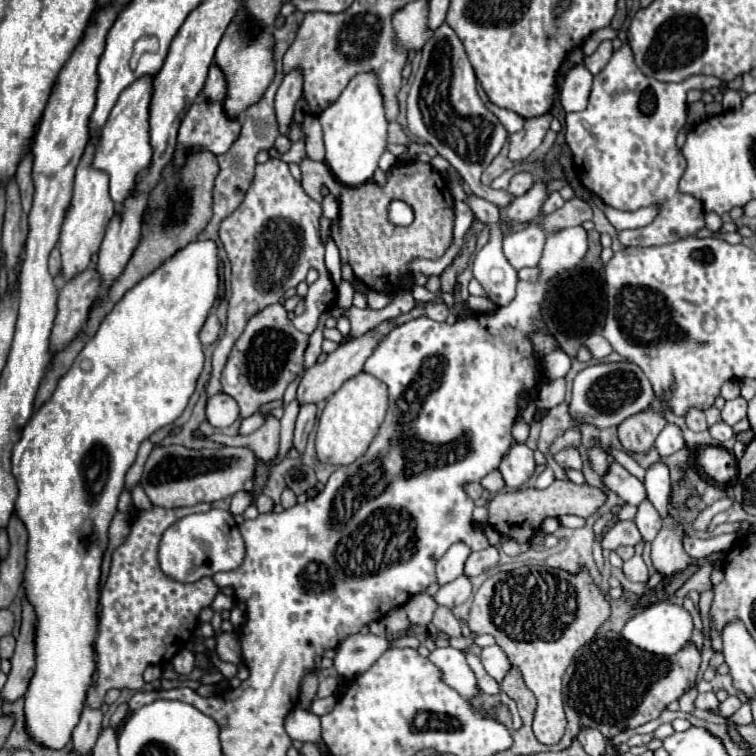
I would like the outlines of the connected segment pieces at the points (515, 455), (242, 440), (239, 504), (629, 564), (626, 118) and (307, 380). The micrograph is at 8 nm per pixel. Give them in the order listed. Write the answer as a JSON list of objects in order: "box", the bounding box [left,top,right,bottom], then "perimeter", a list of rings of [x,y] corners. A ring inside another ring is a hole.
[{"box":[499,443,537,489],"perimeter":[[[513,443],[513,447],[509,449],[507,457],[503,457],[499,467],[505,485],[511,489],[519,489],[521,485],[525,485],[535,475],[535,469],[537,465],[533,459],[533,451],[527,445],[517,445],[517,443]]]},{"box":[206,417,279,465],"perimeter":[[[269,417],[263,427],[259,427],[255,433],[251,435],[237,435],[237,437],[227,437],[223,433],[217,433],[217,435],[206,436],[217,443],[223,443],[223,445],[249,445],[255,455],[265,463],[269,465],[271,461],[277,459],[277,453],[279,453],[279,421],[275,417]]]},{"box":[231,491,253,515],"perimeter":[[[241,491],[241,493],[235,493],[233,497],[231,497],[231,513],[233,515],[241,515],[249,505],[251,505],[251,501],[253,501],[253,497],[251,497],[251,493],[245,493],[245,491]]]},{"box":[623,541,647,583],"perimeter":[[[642,541],[635,546],[635,557],[623,561],[623,575],[629,579],[629,581],[639,581],[639,583],[645,583],[647,581],[647,567],[643,563],[642,552],[645,542]]]},{"box":[565,43,721,247],"perimeter":[[[623,43],[621,49],[613,53],[605,69],[601,69],[593,77],[593,89],[589,95],[589,105],[581,113],[569,113],[565,117],[565,139],[573,153],[573,165],[581,179],[581,183],[599,195],[609,207],[619,211],[635,211],[639,207],[659,205],[659,213],[655,221],[641,229],[631,229],[619,233],[619,241],[625,247],[651,247],[651,245],[667,245],[689,235],[695,235],[699,229],[705,227],[703,205],[693,195],[679,191],[679,179],[685,171],[685,157],[675,145],[675,135],[685,125],[687,101],[685,95],[689,89],[707,89],[707,87],[721,87],[717,77],[707,75],[693,75],[679,83],[665,83],[641,73],[641,69],[633,61],[631,47]]]},{"box":[297,333,377,405],"perimeter":[[[365,333],[359,339],[353,339],[345,345],[339,345],[337,351],[329,353],[327,359],[323,363],[315,363],[313,367],[309,367],[305,371],[305,375],[301,377],[301,383],[297,387],[297,403],[299,405],[307,405],[307,403],[319,403],[329,399],[347,379],[359,375],[363,371],[363,363],[365,357],[369,357],[369,353],[373,353],[373,341],[377,341],[377,333]]]}]

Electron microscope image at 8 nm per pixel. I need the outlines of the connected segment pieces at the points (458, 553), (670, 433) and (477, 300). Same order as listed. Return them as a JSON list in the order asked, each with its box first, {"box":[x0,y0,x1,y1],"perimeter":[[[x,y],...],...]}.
[{"box":[437,543,471,585],"perimeter":[[[455,543],[449,547],[449,551],[439,559],[437,563],[437,581],[439,585],[445,585],[459,575],[463,575],[463,565],[469,557],[471,549],[465,543]]]},{"box":[655,423,685,457],"perimeter":[[[667,423],[665,429],[657,435],[657,441],[655,441],[655,447],[659,451],[661,457],[667,457],[679,449],[685,447],[685,441],[683,441],[683,433],[677,425],[673,423]]]},{"box":[467,296,493,313],"perimeter":[[[470,296],[467,302],[476,313],[486,313],[493,307],[493,303],[485,297]]]}]

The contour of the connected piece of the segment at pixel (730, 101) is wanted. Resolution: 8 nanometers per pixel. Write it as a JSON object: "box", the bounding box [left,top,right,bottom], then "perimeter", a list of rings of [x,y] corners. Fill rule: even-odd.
{"box":[722,89,742,111],"perimeter":[[[727,89],[723,94],[722,106],[724,111],[737,110],[741,107],[742,98],[738,91]]]}

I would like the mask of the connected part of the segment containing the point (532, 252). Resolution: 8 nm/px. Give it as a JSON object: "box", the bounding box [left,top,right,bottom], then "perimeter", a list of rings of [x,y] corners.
{"box":[503,223,545,271],"perimeter":[[[531,223],[527,229],[509,233],[503,239],[503,253],[517,271],[523,267],[535,267],[541,259],[545,237],[545,231]]]}

